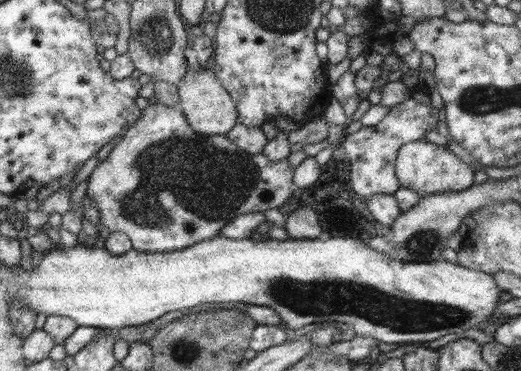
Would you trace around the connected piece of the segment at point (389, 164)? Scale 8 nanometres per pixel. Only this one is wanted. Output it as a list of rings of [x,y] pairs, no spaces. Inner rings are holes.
[[[410,97],[409,99],[404,99],[402,103],[390,107],[384,118],[377,124],[374,124],[374,126],[363,126],[360,127],[359,131],[352,134],[344,134],[339,144],[342,146],[346,158],[350,161],[349,183],[352,186],[352,190],[356,194],[360,194],[363,200],[375,194],[392,195],[395,190],[398,190],[400,183],[395,177],[395,158],[398,148],[407,142],[424,140],[425,133],[430,128],[436,128],[438,113],[441,111],[436,110],[430,103],[418,103]]]

